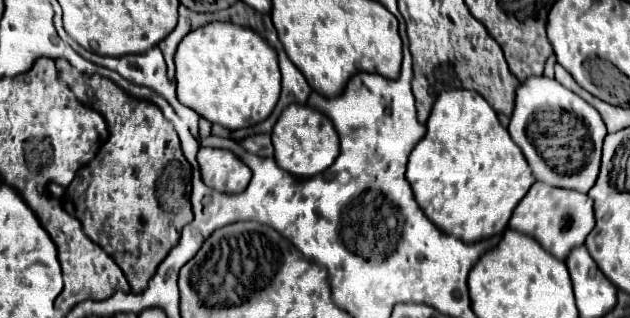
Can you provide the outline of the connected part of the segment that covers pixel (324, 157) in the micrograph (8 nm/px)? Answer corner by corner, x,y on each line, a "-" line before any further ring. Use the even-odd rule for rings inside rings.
291,103
283,109
273,127
273,147
275,147
275,161
281,169
297,177
313,177
325,171
335,161
339,153
339,139
331,119
325,117
325,113
309,105

